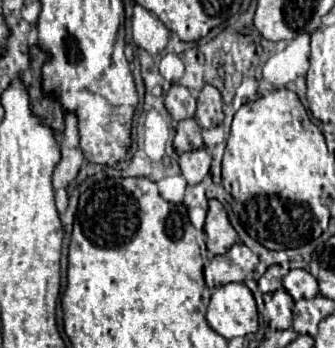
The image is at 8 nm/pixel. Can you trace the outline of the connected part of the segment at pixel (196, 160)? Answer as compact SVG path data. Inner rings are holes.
M202 146L200 150L182 152L178 162L180 162L182 174L188 180L188 184L198 184L208 174L210 164L212 164L212 156L208 154L206 146Z

